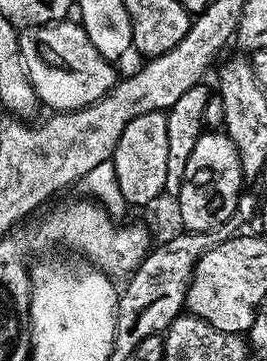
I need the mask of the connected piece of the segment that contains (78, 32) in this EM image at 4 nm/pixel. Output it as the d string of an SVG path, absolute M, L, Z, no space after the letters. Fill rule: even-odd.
M74 20L23 29L18 36L18 51L39 103L50 112L79 110L99 102L116 81L115 63L92 48L92 40Z

